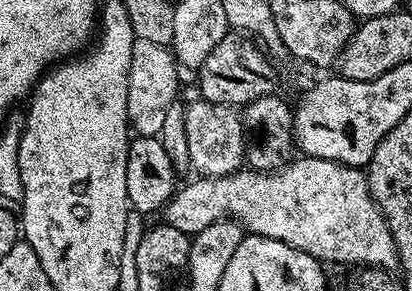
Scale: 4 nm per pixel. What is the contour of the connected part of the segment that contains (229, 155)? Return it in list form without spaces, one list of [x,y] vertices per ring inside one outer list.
[[[201,97],[195,98],[195,103],[192,102],[186,108],[186,116],[184,117],[184,130],[188,133],[188,157],[190,158],[190,166],[199,176],[215,179],[216,177],[224,177],[225,175],[231,175],[234,171],[243,170],[244,167],[244,156],[248,150],[248,142],[242,136],[244,132],[244,119],[241,114],[235,108],[229,107],[228,105],[220,105],[219,103],[210,103],[208,100]]]

